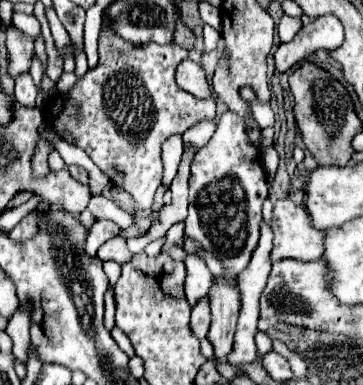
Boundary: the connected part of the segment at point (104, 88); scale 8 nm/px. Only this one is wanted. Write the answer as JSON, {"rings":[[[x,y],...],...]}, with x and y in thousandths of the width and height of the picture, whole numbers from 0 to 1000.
{"rings":[[[303,47],[292,52],[292,68],[275,78],[270,104],[270,166],[264,177],[248,177],[231,197],[209,208],[209,218],[182,239],[160,244],[171,249],[165,265],[138,265],[138,322],[160,353],[176,353],[187,343],[204,358],[204,374],[231,384],[237,400],[259,416],[259,426],[303,462],[303,473],[336,494],[347,494],[380,545],[402,545],[419,535],[424,499],[446,478],[446,410],[441,410],[441,379],[457,358],[474,348],[507,348],[512,327],[529,327],[556,312],[579,312],[595,301],[595,265],[590,249],[573,249],[567,260],[551,260],[501,229],[490,229],[479,192],[485,171],[518,151],[518,130],[496,119],[441,119],[424,109],[408,109],[397,119],[375,119],[303,73]]]}

